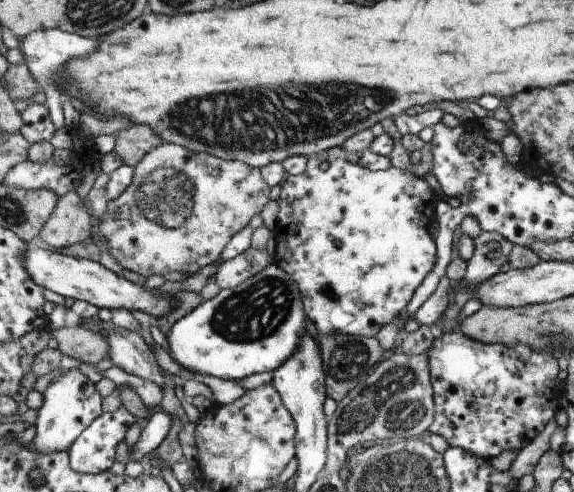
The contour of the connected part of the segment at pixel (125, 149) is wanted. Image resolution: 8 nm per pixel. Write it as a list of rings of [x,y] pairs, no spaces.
[[[131,125],[116,135],[113,154],[123,164],[136,167],[163,140],[149,125]]]

